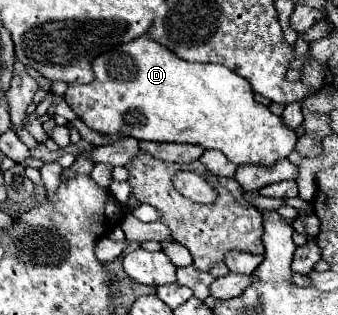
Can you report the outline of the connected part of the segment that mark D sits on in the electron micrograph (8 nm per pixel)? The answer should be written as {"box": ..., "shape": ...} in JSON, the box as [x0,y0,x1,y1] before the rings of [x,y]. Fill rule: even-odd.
{"box":[64,36,296,166],"shape":[[[140,36],[118,50],[110,50],[92,62],[96,80],[90,84],[70,84],[64,94],[68,106],[96,132],[114,136],[124,134],[136,140],[198,144],[206,150],[220,150],[236,166],[256,164],[272,166],[276,160],[288,158],[296,144],[296,132],[290,130],[280,116],[274,116],[264,104],[254,100],[254,92],[246,80],[220,64],[190,64],[158,42]]]}

